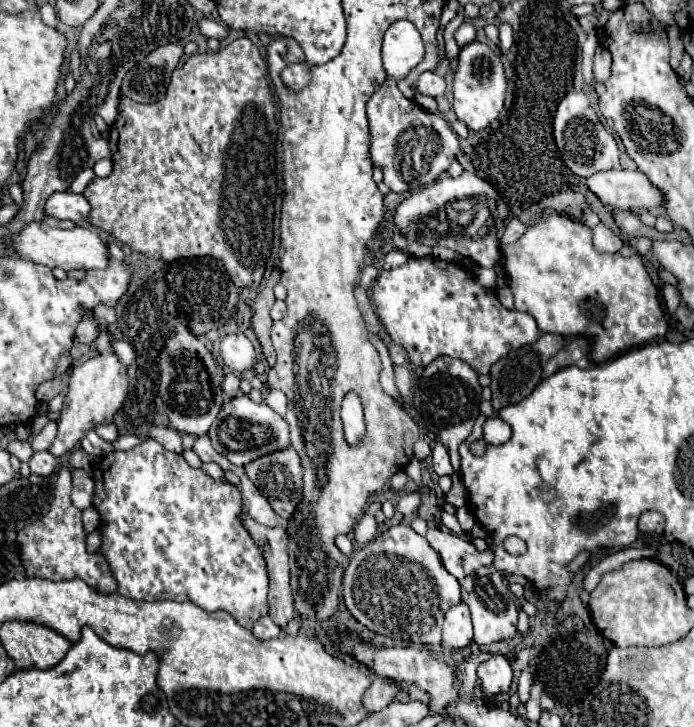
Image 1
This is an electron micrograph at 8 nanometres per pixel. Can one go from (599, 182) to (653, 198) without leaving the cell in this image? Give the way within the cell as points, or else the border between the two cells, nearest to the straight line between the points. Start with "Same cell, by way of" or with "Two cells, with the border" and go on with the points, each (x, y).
Same cell, by way of (626, 190)

